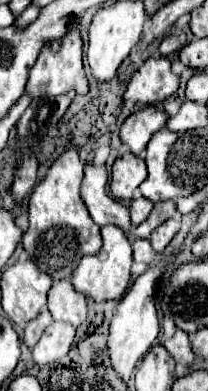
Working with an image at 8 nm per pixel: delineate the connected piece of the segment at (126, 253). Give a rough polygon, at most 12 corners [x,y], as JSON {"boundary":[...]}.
{"boundary":[[118,226],[84,256],[72,282],[92,300],[120,300],[130,286],[132,244]]}

